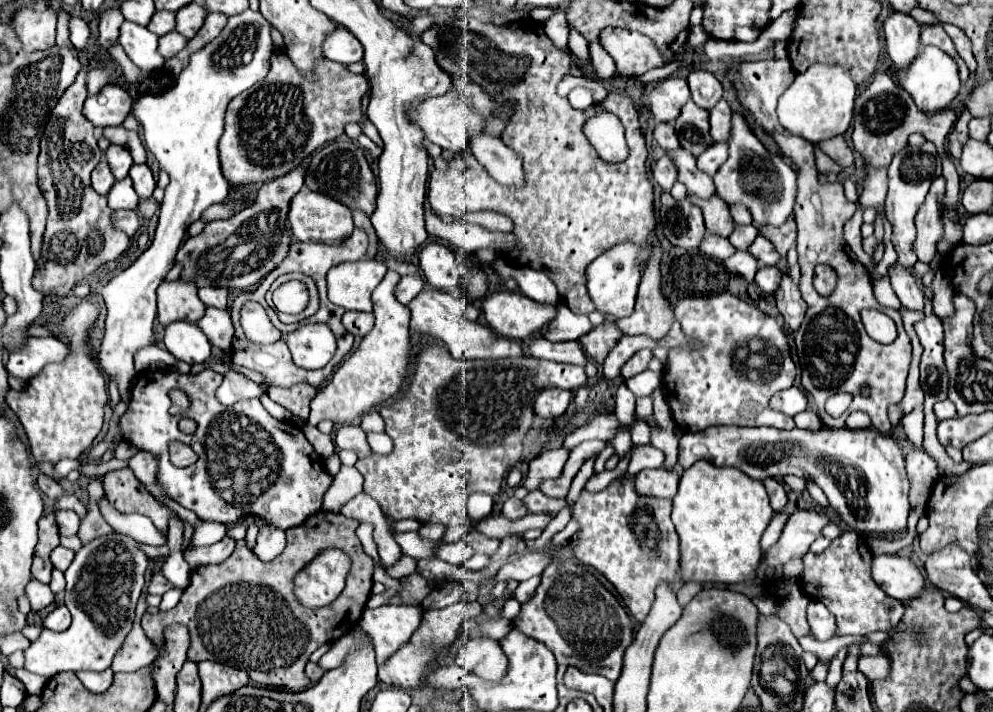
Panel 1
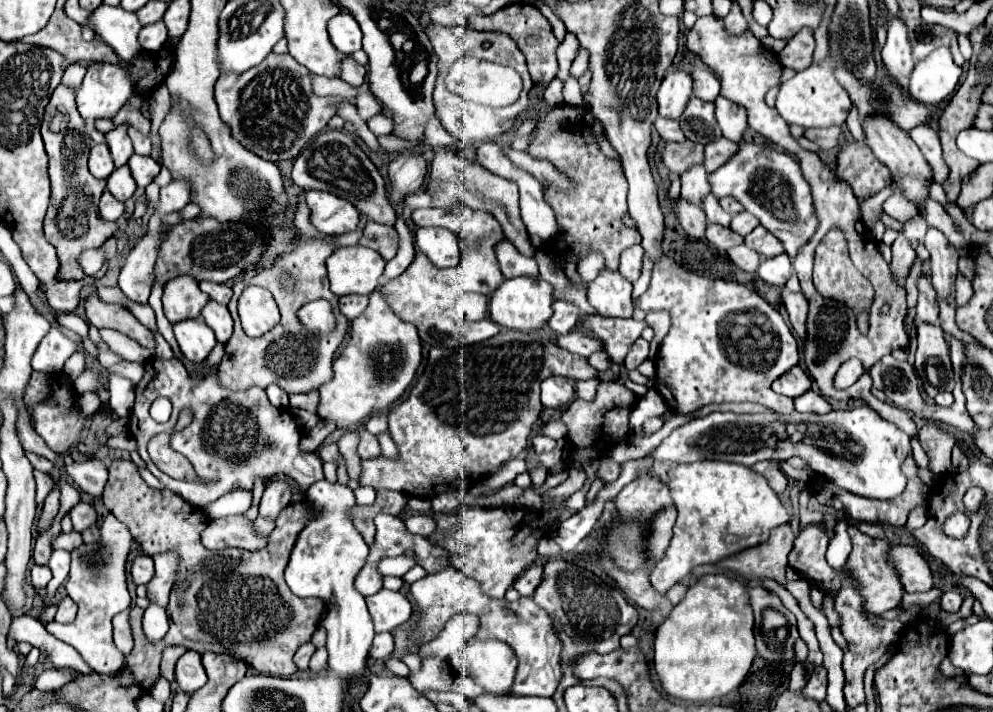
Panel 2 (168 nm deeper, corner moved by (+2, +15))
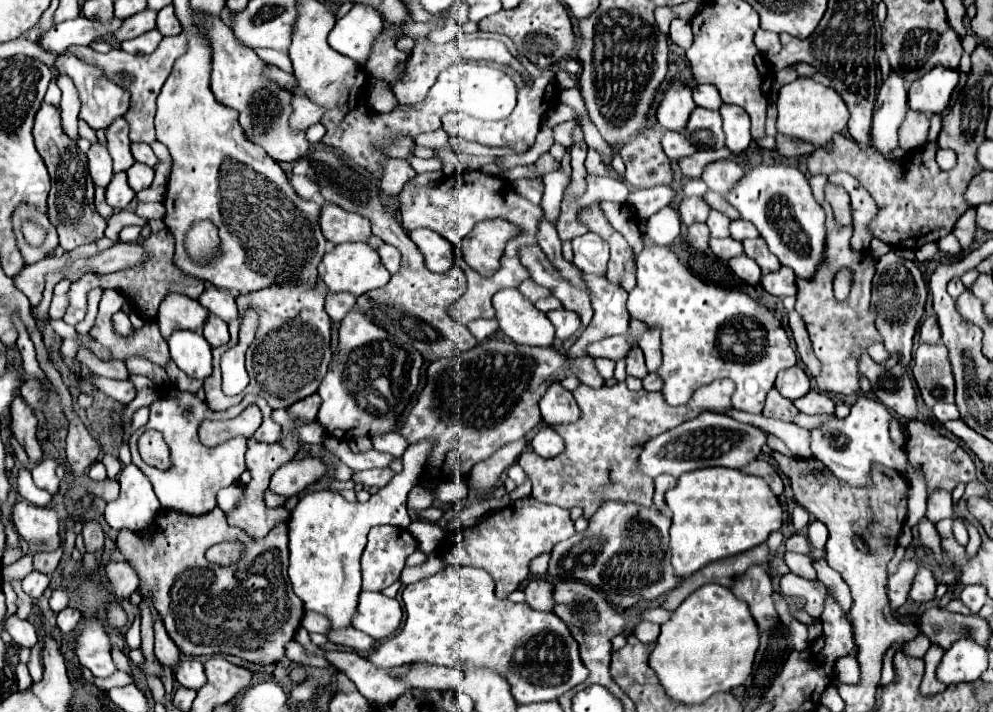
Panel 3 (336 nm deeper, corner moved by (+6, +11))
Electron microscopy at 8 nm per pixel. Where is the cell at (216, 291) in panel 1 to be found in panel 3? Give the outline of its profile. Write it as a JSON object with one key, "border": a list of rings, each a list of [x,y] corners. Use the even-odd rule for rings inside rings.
{"border":[[[212,286],[198,300],[200,300],[200,304],[204,308],[208,308],[210,314],[222,318],[224,322],[230,322],[230,320],[238,318],[234,296],[230,292],[226,292],[226,290],[218,290],[218,288]]]}

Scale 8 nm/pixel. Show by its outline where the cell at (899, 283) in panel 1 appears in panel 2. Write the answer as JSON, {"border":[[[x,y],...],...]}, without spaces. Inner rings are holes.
{"border":[[[918,276],[916,280],[918,286],[918,304],[916,312],[920,320],[926,322],[938,322],[938,304],[936,304],[936,292],[926,276]]]}

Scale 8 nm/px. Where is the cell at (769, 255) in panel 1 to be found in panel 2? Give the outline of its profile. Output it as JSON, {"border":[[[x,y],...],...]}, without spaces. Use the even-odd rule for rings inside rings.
{"border":[[[756,226],[748,236],[746,236],[746,244],[750,248],[754,248],[758,254],[762,254],[762,258],[772,258],[772,256],[778,256],[784,252],[784,246],[782,242],[772,234],[768,232],[766,228],[762,226]]]}

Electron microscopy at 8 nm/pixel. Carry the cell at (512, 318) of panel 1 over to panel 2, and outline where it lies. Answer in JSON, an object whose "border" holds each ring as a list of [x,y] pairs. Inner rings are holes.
{"border":[[[518,276],[518,278],[510,278],[510,280],[502,282],[496,288],[496,292],[490,298],[488,312],[490,312],[490,318],[502,328],[530,332],[550,320],[552,302],[554,302],[552,286],[546,280],[542,280],[540,276],[536,276],[536,278],[534,276]]]}

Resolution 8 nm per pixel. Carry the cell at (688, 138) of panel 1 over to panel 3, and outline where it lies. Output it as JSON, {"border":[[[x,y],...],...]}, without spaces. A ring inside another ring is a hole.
{"border":[[[696,108],[690,114],[688,126],[684,128],[684,136],[698,150],[724,148],[724,132],[722,132],[720,112],[706,110],[706,108]]]}

